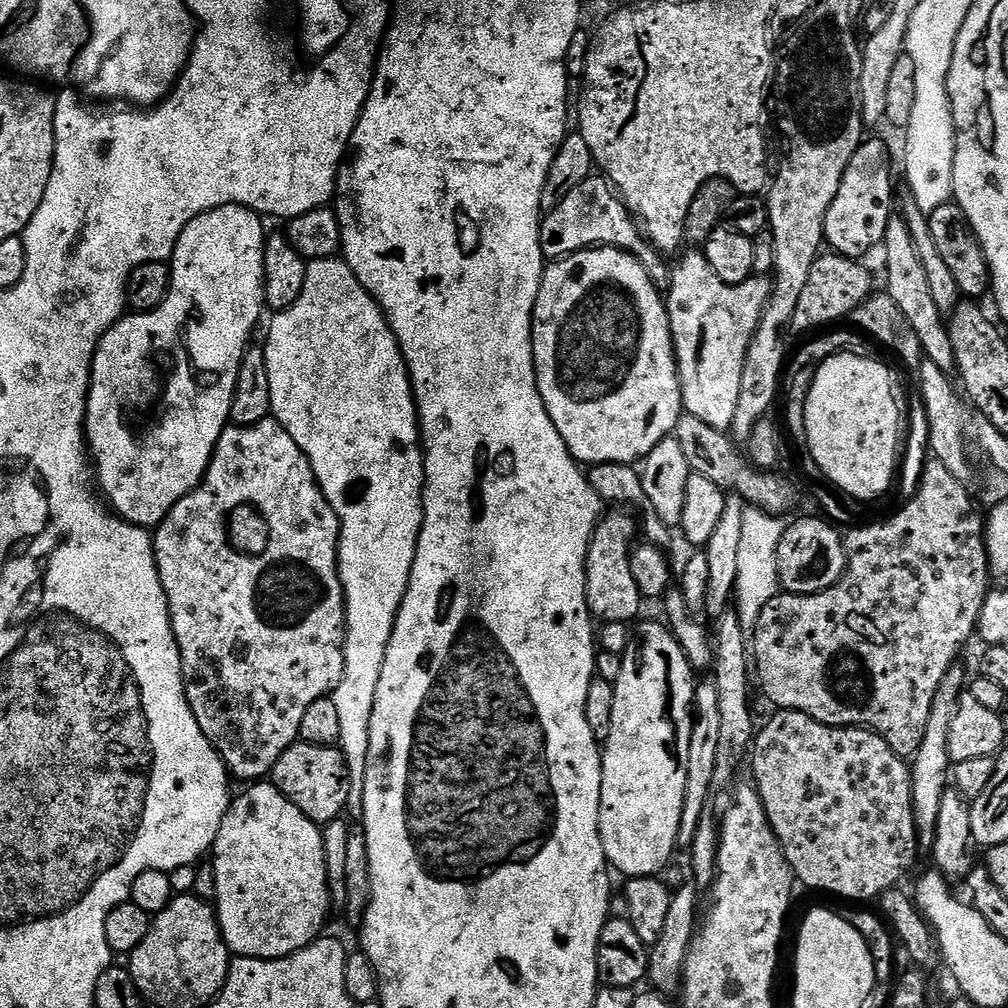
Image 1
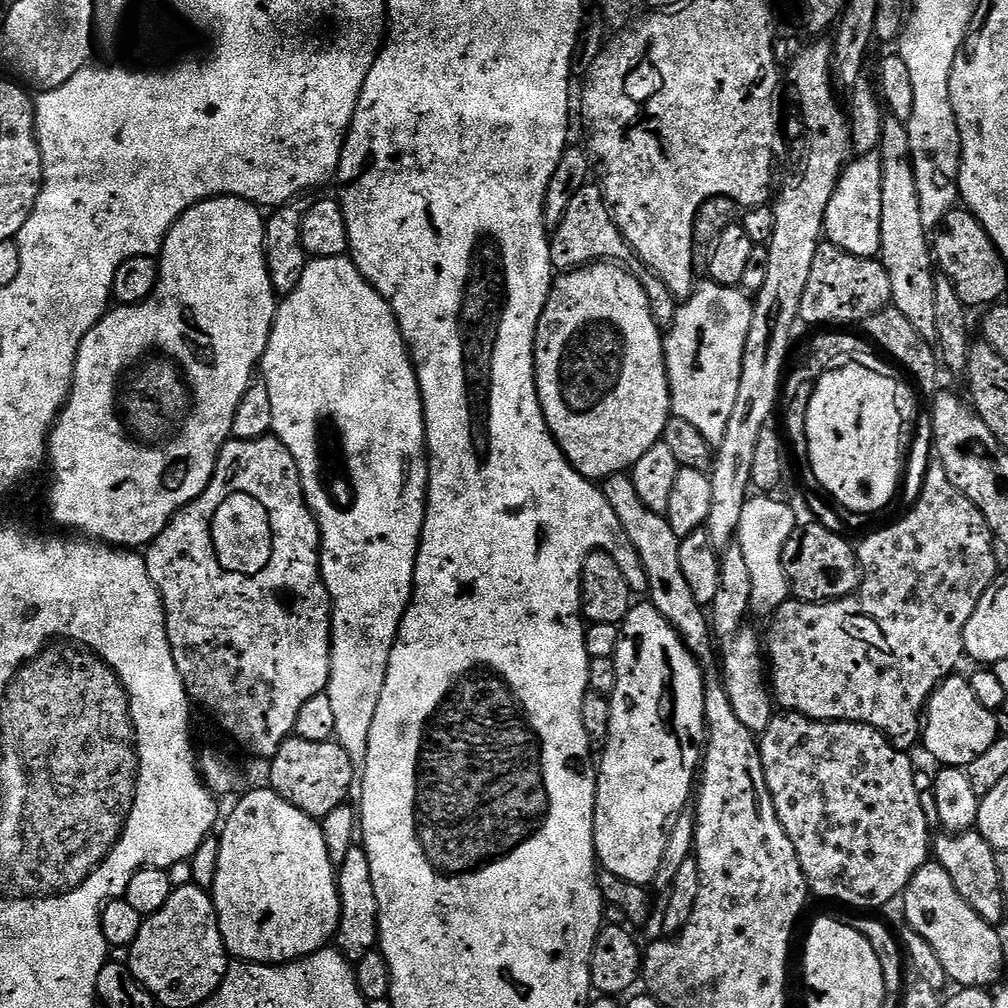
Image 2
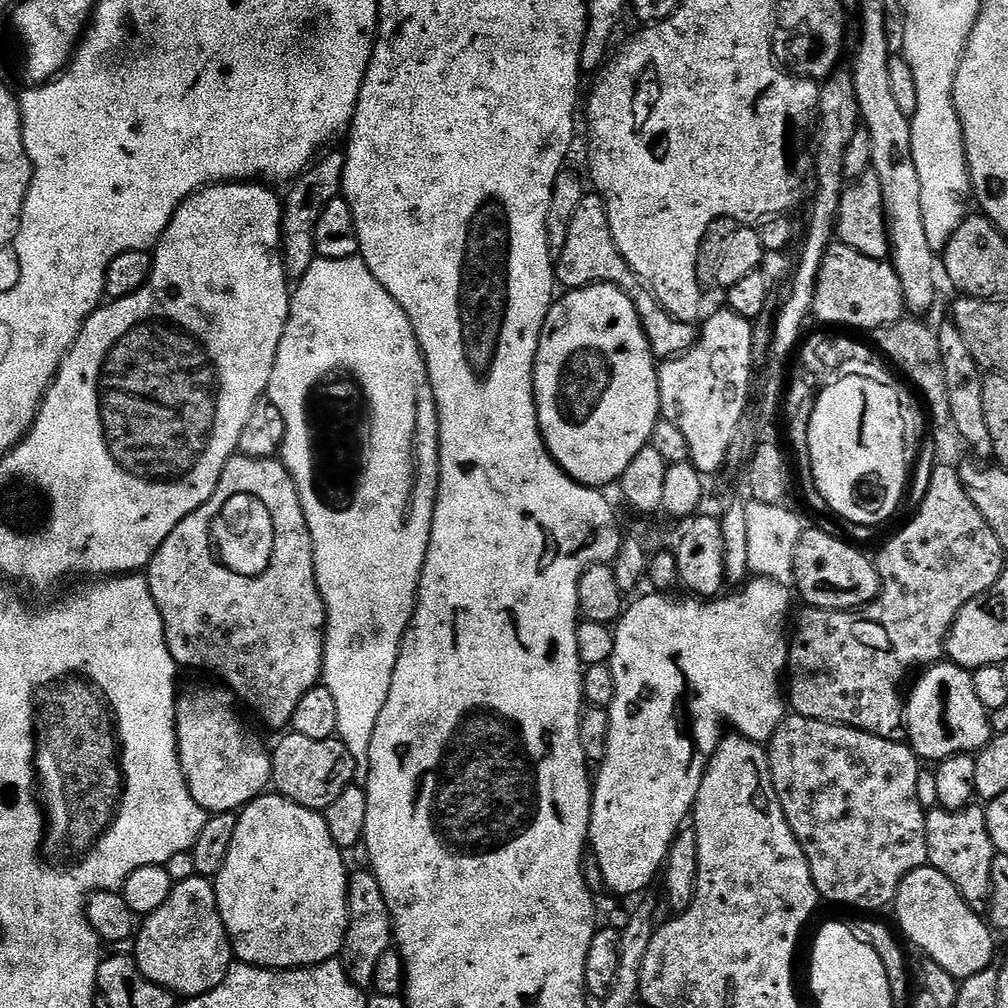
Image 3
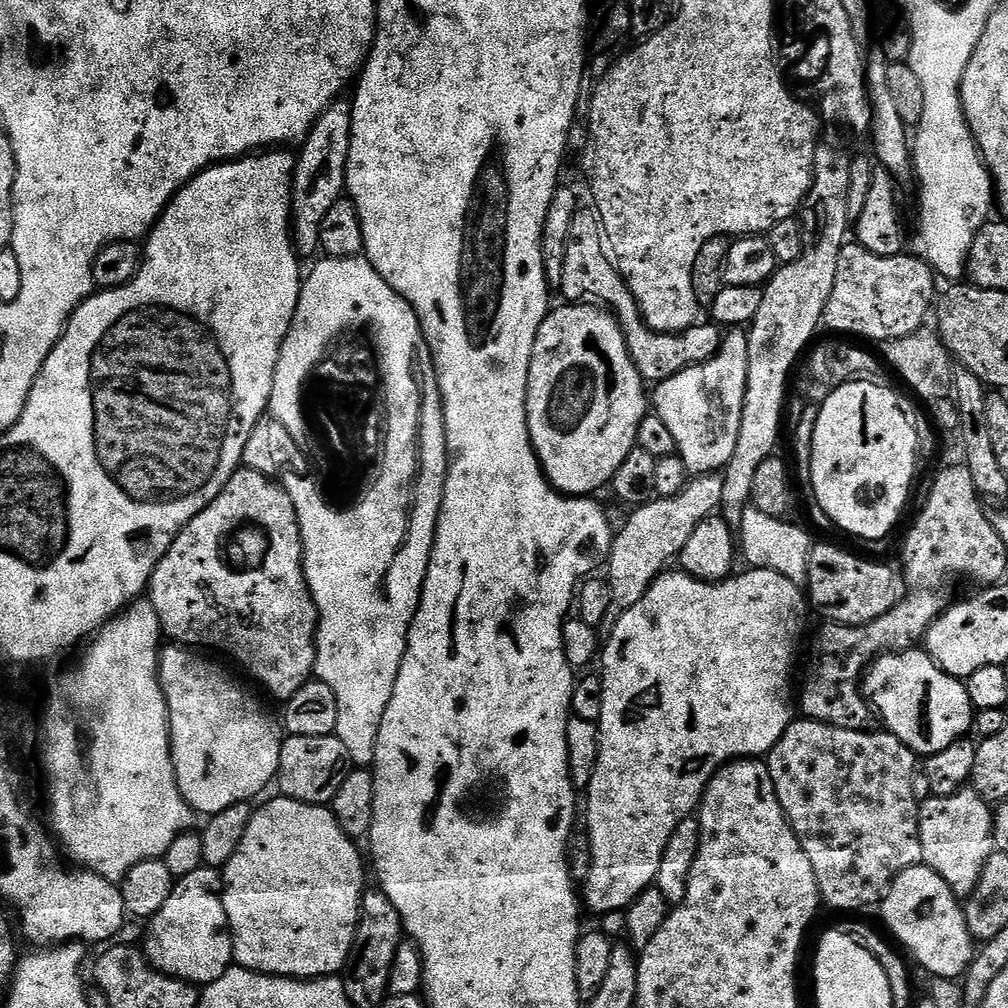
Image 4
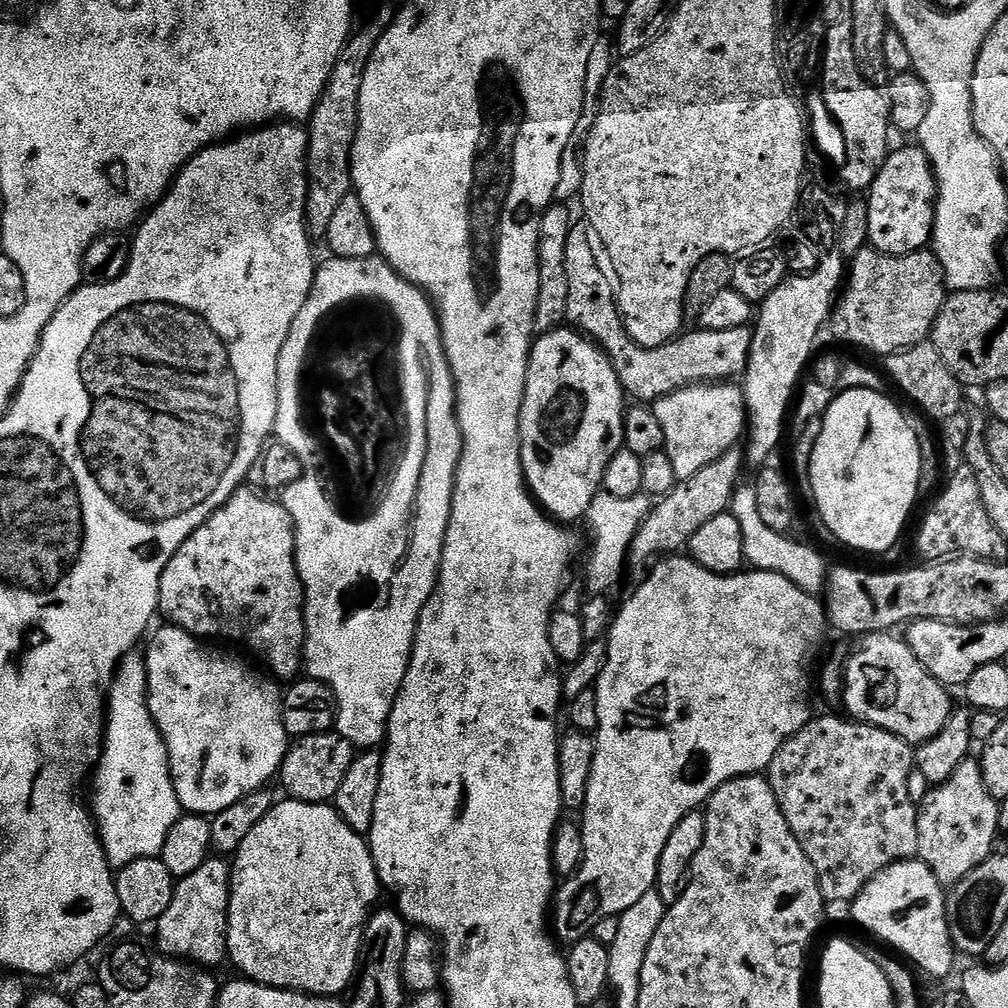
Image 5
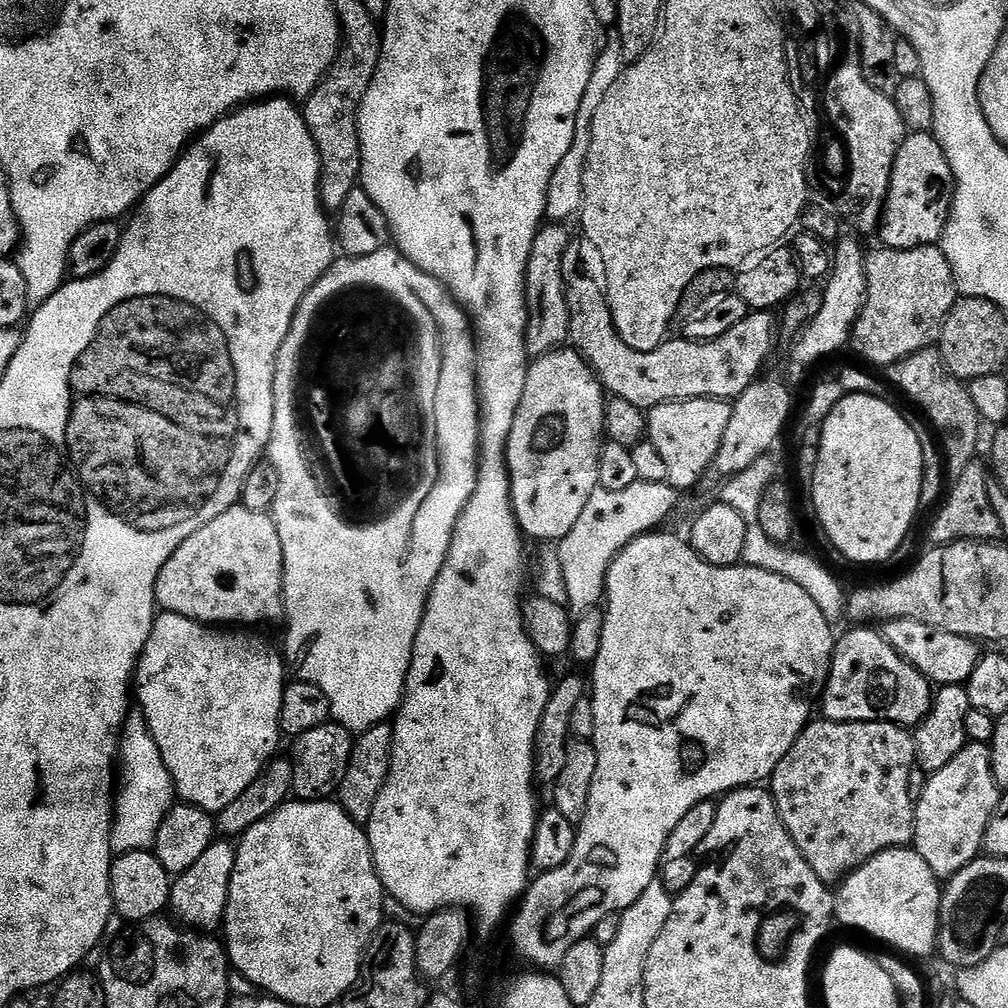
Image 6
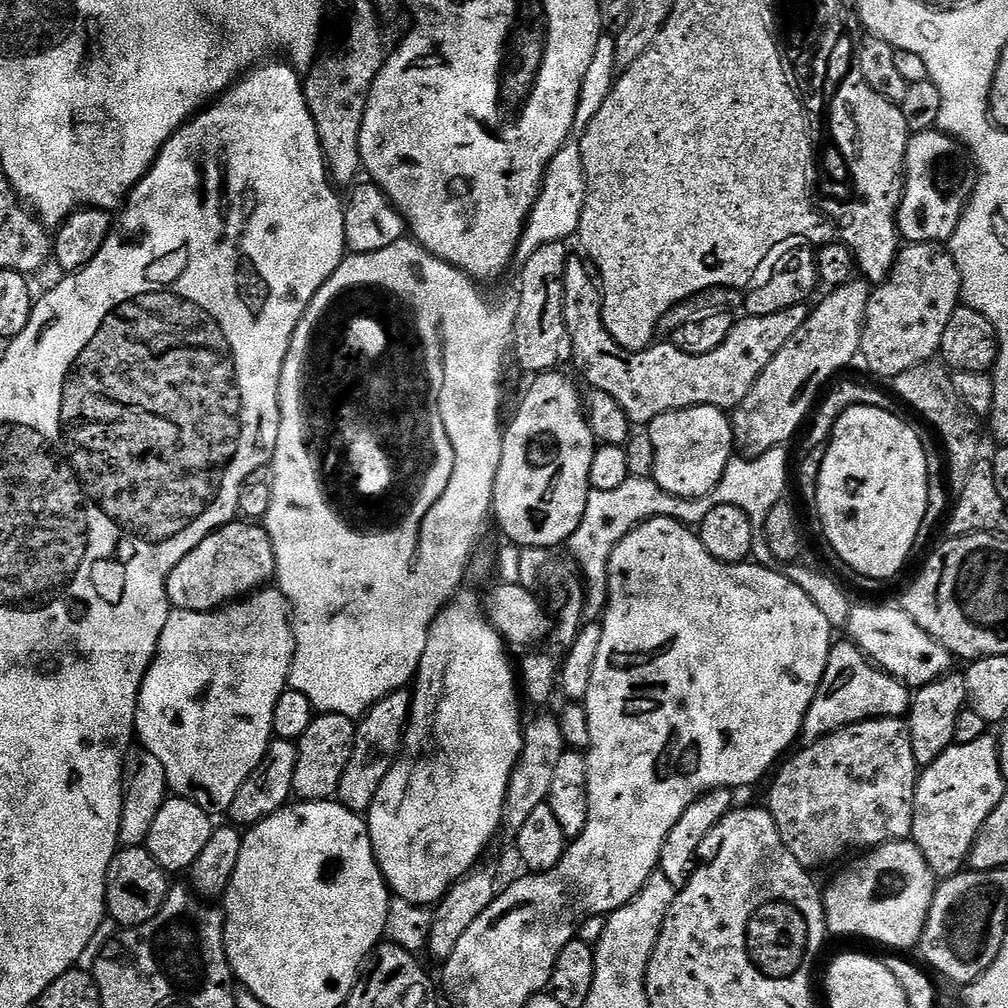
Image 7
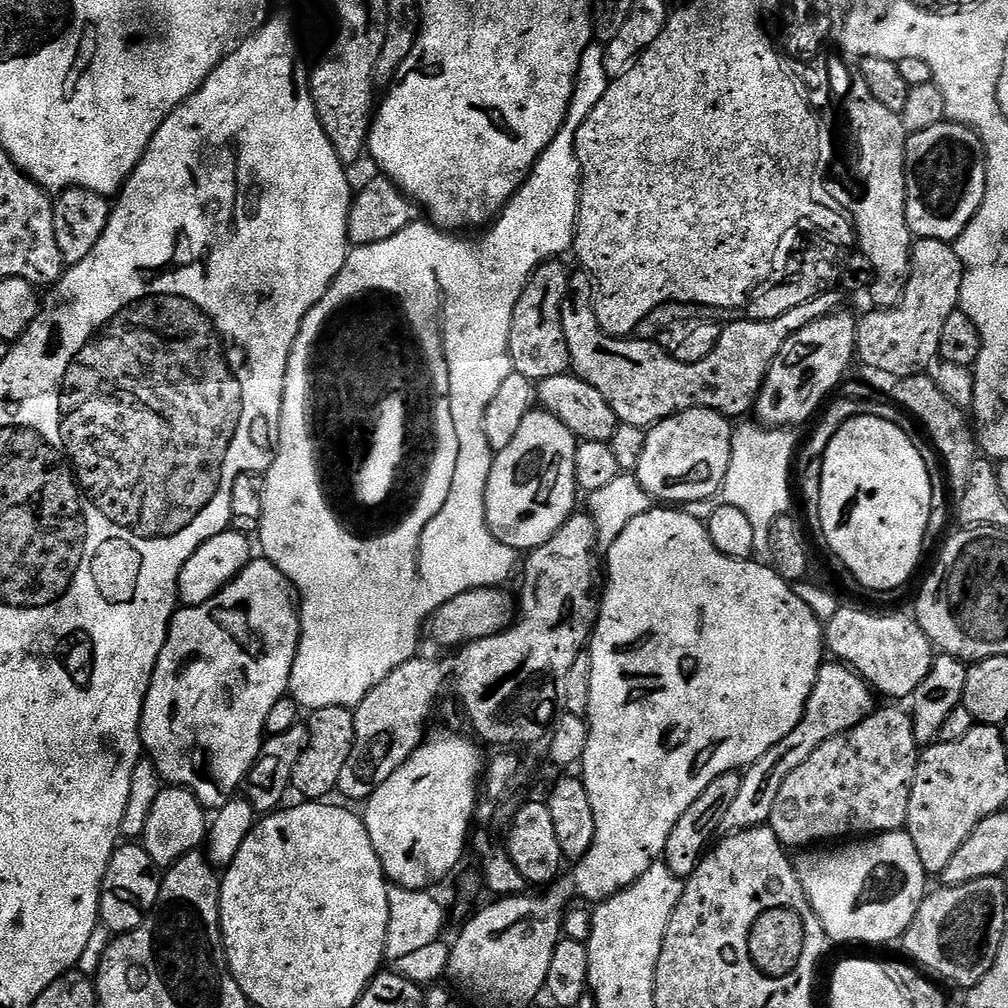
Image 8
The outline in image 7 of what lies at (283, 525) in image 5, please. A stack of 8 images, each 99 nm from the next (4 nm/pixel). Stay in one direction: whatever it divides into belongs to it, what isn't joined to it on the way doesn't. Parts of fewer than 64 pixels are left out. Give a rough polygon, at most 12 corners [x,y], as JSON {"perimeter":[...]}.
{"perimeter":[[233,522],[168,579],[181,612],[211,612],[275,575],[268,529]]}

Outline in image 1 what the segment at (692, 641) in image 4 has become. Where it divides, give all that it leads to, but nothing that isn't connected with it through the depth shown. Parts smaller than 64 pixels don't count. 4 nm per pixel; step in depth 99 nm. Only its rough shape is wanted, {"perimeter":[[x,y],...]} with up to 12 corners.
{"perimeter":[[635,629],[603,741],[600,837],[624,878],[678,852],[697,681]]}

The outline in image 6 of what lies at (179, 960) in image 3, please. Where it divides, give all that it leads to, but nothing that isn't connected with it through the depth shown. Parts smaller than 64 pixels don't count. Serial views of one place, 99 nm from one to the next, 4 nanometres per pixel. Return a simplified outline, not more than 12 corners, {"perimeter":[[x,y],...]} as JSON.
{"perimeter":[[214,839],[173,879],[171,915],[201,934],[224,922],[236,844]]}

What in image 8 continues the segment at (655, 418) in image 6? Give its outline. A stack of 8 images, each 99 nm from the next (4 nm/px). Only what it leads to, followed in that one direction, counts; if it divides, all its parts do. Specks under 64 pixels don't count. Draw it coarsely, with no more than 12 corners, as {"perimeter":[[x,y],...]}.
{"perimeter":[[729,417],[652,425],[634,473],[653,501],[708,502],[730,470]]}

